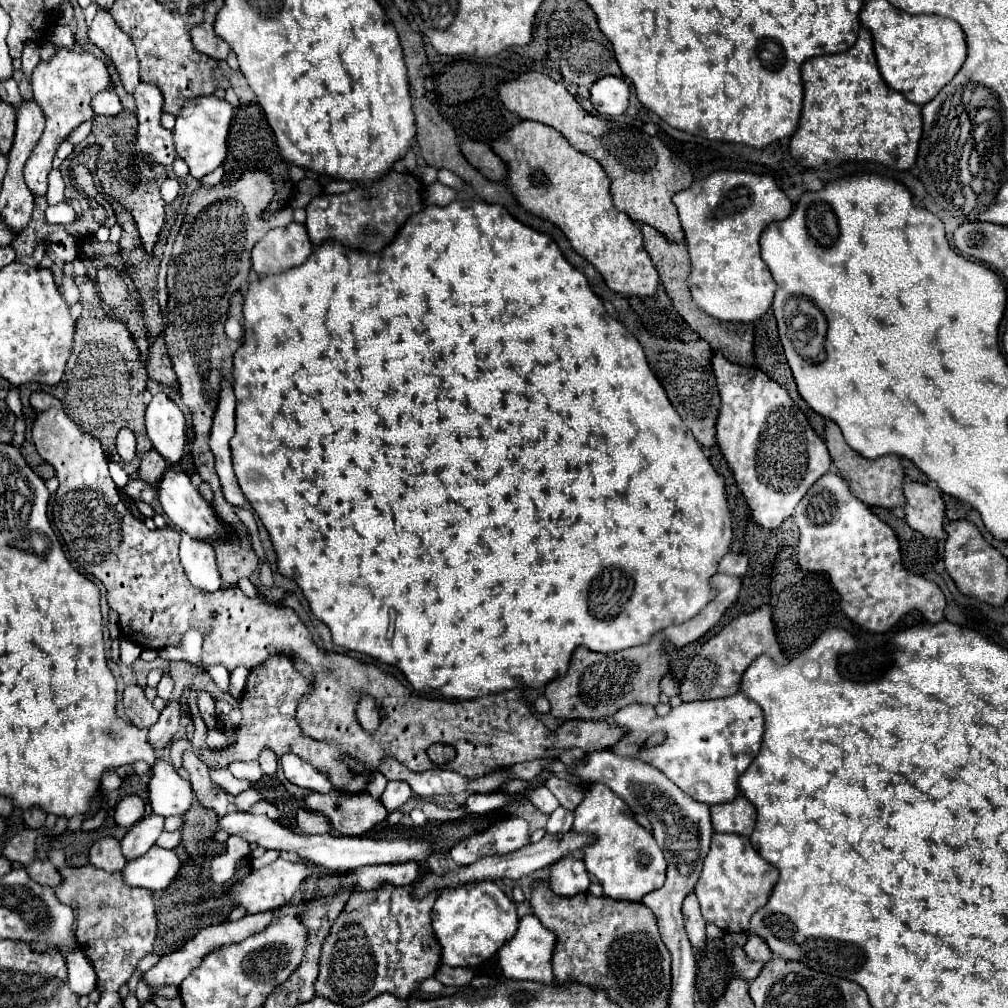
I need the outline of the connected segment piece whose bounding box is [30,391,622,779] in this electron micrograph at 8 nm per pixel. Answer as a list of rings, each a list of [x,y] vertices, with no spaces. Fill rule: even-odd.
[[[34,391],[30,395],[30,405],[38,411],[36,421],[32,423],[32,441],[38,455],[56,469],[60,481],[52,505],[54,525],[80,573],[104,583],[108,605],[118,613],[124,639],[130,639],[144,649],[162,649],[180,645],[184,635],[190,629],[196,629],[204,637],[202,671],[210,665],[224,665],[228,673],[240,665],[254,669],[274,655],[302,659],[314,673],[312,691],[300,699],[296,709],[302,733],[316,741],[336,745],[342,753],[360,761],[374,773],[388,755],[416,773],[436,769],[438,765],[426,755],[426,749],[432,743],[448,743],[456,749],[456,759],[442,765],[442,769],[476,779],[496,769],[540,759],[554,751],[580,747],[590,753],[594,749],[604,749],[622,737],[618,727],[606,727],[602,721],[594,723],[584,719],[566,721],[562,731],[548,731],[530,711],[522,687],[462,703],[424,699],[374,663],[318,649],[306,625],[290,607],[250,599],[240,589],[230,587],[222,587],[210,595],[194,591],[194,587],[186,583],[186,575],[178,561],[182,533],[168,525],[150,531],[142,519],[128,511],[110,479],[108,461],[100,441],[84,433],[64,413],[60,399],[44,391]],[[364,695],[370,695],[376,707],[384,709],[376,733],[368,733],[356,717],[356,707]]]

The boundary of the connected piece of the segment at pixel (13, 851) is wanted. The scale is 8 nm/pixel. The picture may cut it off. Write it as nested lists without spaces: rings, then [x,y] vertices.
[[[26,829],[22,833],[16,833],[4,847],[4,855],[10,861],[18,861],[24,867],[32,865],[36,861],[36,831]]]

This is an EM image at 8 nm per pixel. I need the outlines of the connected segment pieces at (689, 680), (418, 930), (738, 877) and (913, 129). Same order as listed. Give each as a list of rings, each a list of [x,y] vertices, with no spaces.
[[[762,605],[762,607],[754,609],[752,613],[738,615],[716,637],[712,637],[710,641],[706,641],[702,645],[700,653],[690,661],[690,665],[684,673],[684,683],[680,687],[682,701],[724,699],[724,697],[738,693],[738,685],[740,685],[740,677],[742,677],[744,669],[762,653],[770,655],[776,663],[788,661],[776,641],[768,605]]]
[[[384,883],[378,889],[350,895],[322,945],[320,973],[314,985],[316,995],[338,1005],[358,1007],[382,993],[408,999],[420,989],[424,979],[434,977],[442,961],[442,947],[430,925],[436,893],[414,899],[412,891],[412,883]]]
[[[714,833],[700,879],[696,883],[696,895],[704,919],[716,923],[726,933],[746,933],[750,915],[766,903],[776,877],[778,871],[758,855],[748,837]]]
[[[860,29],[856,43],[844,53],[808,59],[802,65],[804,105],[800,125],[790,137],[792,157],[810,169],[834,167],[842,161],[876,161],[892,169],[910,169],[922,135],[920,107],[894,97],[874,57],[872,33]]]

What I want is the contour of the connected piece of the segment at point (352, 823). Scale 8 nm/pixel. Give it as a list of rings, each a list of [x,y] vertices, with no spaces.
[[[314,793],[306,799],[306,807],[326,815],[340,835],[362,835],[372,825],[382,821],[382,803],[368,793]]]

